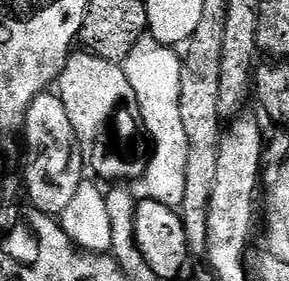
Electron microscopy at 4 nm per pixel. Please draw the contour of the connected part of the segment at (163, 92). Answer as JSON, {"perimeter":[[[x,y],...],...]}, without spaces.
{"perimeter":[[[145,34],[140,38],[138,44],[130,52],[130,56],[122,64],[123,70],[128,76],[128,81],[136,93],[137,104],[141,117],[141,125],[147,130],[152,140],[152,160],[148,160],[145,165],[145,174],[143,183],[146,184],[145,195],[152,199],[158,199],[160,203],[167,206],[178,208],[185,199],[186,192],[186,167],[187,157],[189,156],[189,141],[186,138],[186,132],[183,131],[181,114],[181,57],[173,48],[162,45],[160,41]]]}

